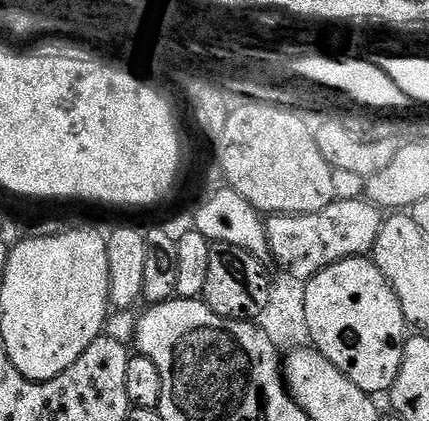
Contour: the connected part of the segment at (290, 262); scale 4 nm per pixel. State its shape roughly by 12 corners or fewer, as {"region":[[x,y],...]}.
{"region":[[340,200],[265,217],[273,263],[310,280],[373,253],[383,209]]}

